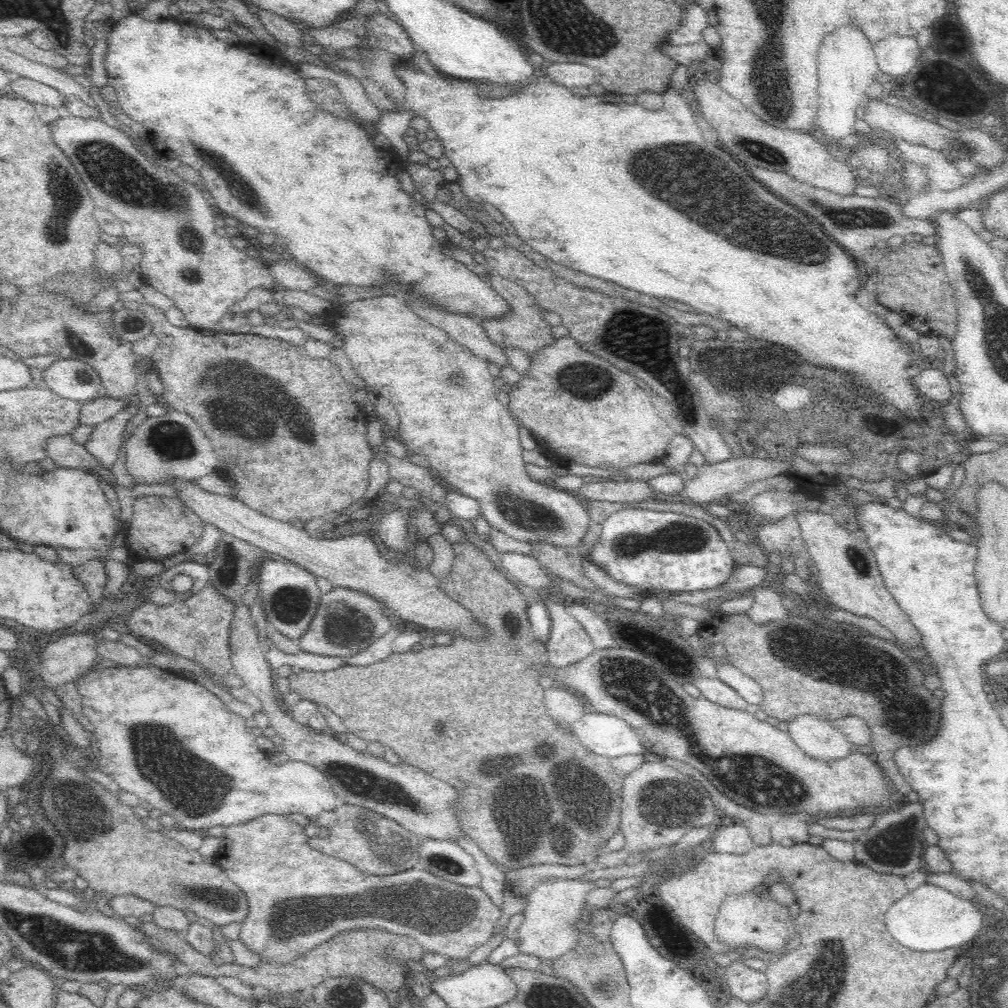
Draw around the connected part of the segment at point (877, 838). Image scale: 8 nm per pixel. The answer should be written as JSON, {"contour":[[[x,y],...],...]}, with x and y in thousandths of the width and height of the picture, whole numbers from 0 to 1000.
{"contour":[[[897,795],[887,805],[869,809],[865,819],[861,819],[857,825],[850,827],[845,834],[848,845],[847,855],[855,856],[871,866],[892,870],[913,863],[919,841],[915,823],[919,821],[919,818],[920,813],[914,797]]]}

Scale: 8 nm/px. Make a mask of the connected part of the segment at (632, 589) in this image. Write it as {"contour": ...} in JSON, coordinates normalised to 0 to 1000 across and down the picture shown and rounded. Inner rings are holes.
{"contour":[[[578,553],[577,562],[580,570],[585,573],[585,576],[604,590],[615,593],[628,593],[633,596],[642,591],[642,587],[635,586],[631,581],[611,576],[611,574],[607,573],[602,567],[599,567],[594,562],[591,562],[586,555]]]}

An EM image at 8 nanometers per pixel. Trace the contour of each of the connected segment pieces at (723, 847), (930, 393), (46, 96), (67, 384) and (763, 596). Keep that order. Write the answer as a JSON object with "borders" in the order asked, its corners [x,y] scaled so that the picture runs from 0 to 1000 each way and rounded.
{"borders":[[[[715,813],[714,815],[718,815],[716,817],[718,821],[707,821],[712,825],[710,825],[710,829],[708,829],[708,825],[705,827],[701,838],[704,839],[704,843],[710,841],[710,845],[740,847],[742,843],[748,841],[749,837],[743,828],[744,821],[730,813]]],[[[918,362],[912,371],[905,376],[905,380],[909,382],[911,389],[915,393],[922,395],[922,397],[935,399],[942,395],[947,395],[942,386],[942,382],[940,382],[940,376],[935,370],[933,363]]],[[[12,75],[7,89],[11,94],[20,96],[30,102],[44,103],[59,107],[63,105],[65,97],[50,84],[26,77]]],[[[61,356],[43,366],[46,385],[62,395],[84,400],[103,393],[98,371],[79,356]]],[[[756,580],[746,587],[747,598],[740,606],[746,618],[755,620],[761,617],[773,616],[780,612],[781,604],[777,598],[777,588],[766,585],[761,580]]]]}

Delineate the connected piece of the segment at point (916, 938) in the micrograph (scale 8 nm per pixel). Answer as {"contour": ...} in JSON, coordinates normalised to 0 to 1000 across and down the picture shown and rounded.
{"contour":[[[918,875],[913,881],[901,885],[893,895],[887,895],[879,907],[879,921],[899,940],[905,942],[935,942],[959,938],[968,934],[969,926],[976,917],[974,899],[952,891],[940,883]]]}

